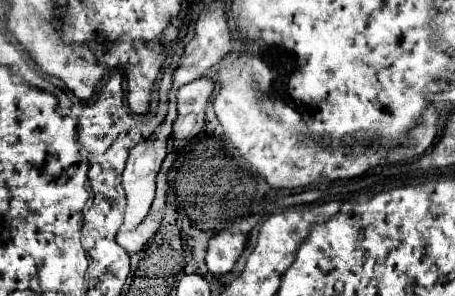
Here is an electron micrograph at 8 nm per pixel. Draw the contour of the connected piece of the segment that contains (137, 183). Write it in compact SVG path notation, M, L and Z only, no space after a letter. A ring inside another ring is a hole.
M170 96L170 110L168 110L168 116L164 118L164 122L158 126L158 130L156 130L150 138L138 142L138 144L130 150L130 154L128 154L126 168L124 168L124 174L122 174L122 186L124 186L126 198L128 198L126 214L124 214L124 228L126 228L126 230L134 230L134 228L146 218L146 214L148 214L148 210L150 210L150 204L152 204L152 200L154 200L154 190L156 190L154 180L156 180L156 174L158 174L158 170L160 170L160 164L162 164L162 160L164 160L164 156L166 156L166 140L168 140L168 136L170 136L170 132L172 132L172 122L174 122L174 118L176 118L174 96Z

